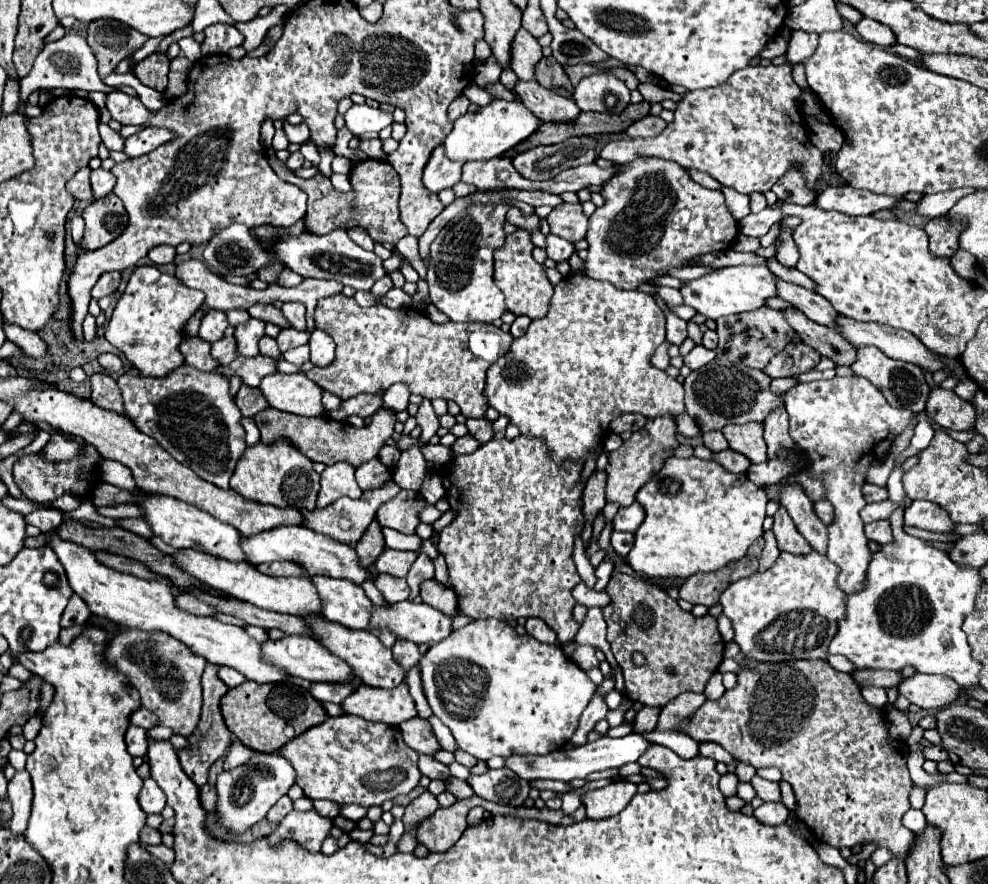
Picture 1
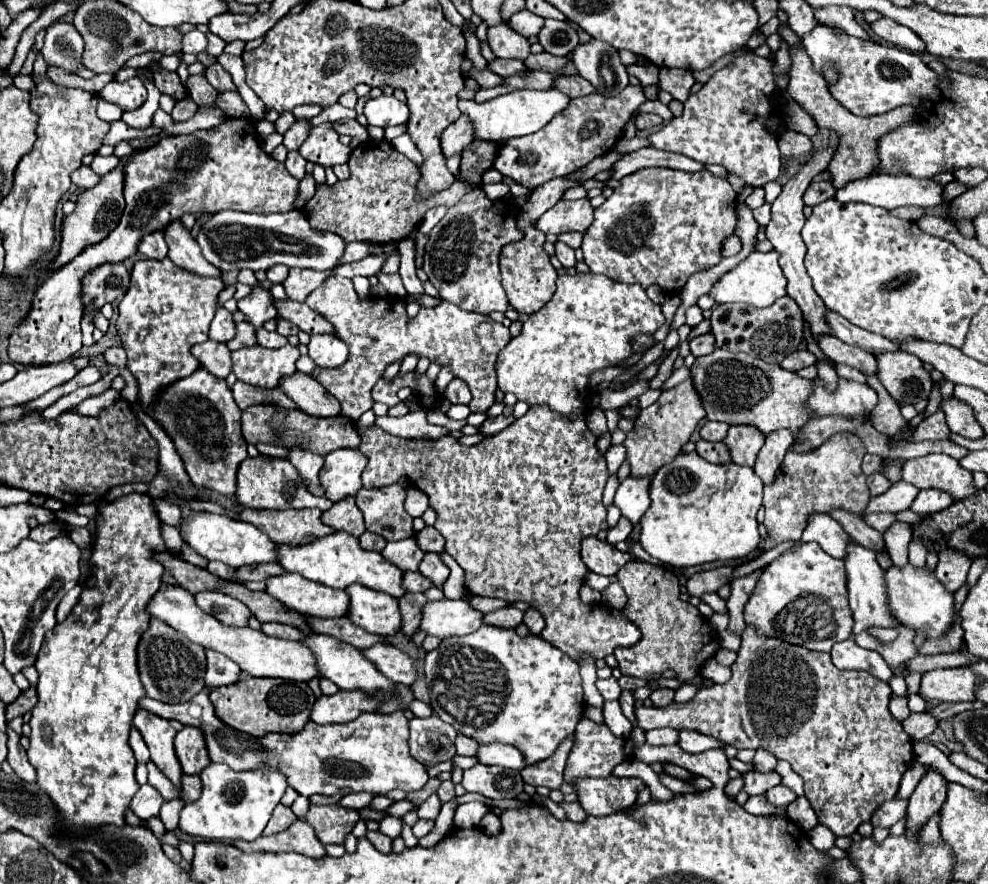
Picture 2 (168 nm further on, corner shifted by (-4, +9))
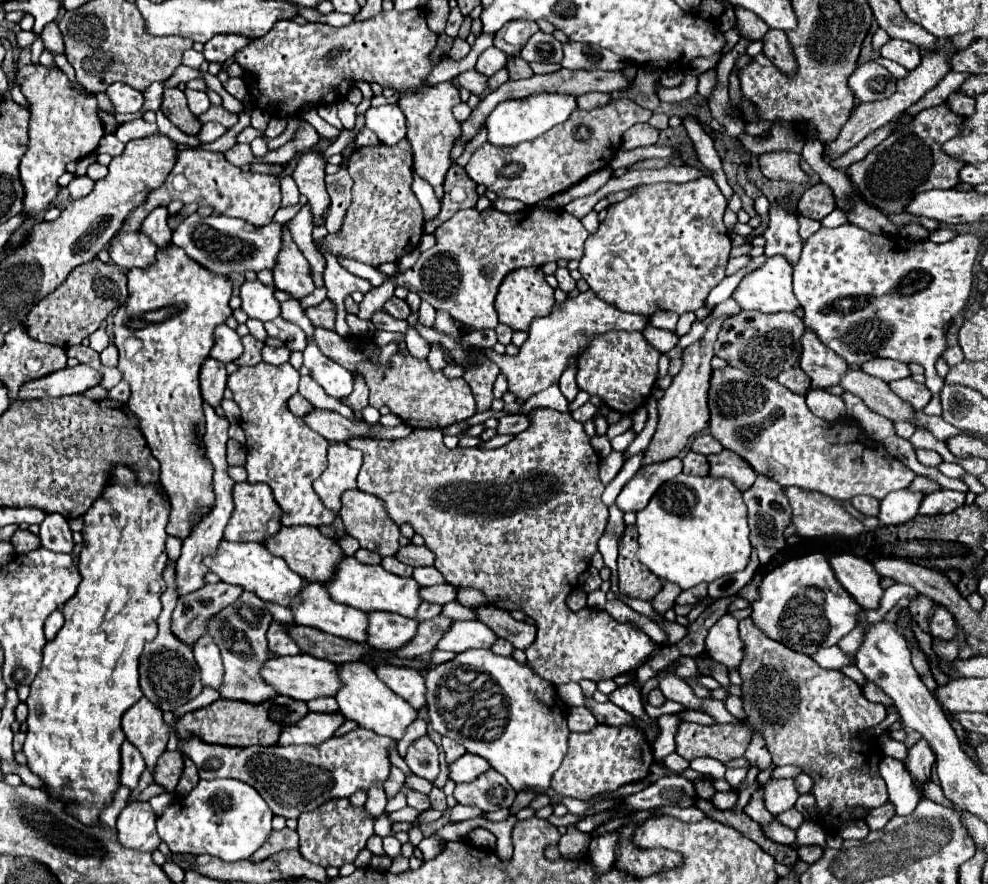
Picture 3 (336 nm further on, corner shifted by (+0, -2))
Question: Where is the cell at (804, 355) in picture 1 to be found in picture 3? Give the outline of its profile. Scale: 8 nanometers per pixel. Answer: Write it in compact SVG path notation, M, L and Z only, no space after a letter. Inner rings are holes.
M790 368L790 370L782 372L776 380L798 394L806 394L810 388L810 378L806 376L806 372L802 372L802 368Z

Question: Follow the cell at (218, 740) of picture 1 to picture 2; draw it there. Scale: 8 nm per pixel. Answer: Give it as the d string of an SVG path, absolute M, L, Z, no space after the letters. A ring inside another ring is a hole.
M184 727L176 735L174 751L182 771L188 775L202 773L202 769L210 763L206 753L206 743L202 741L202 733L198 733L198 729L194 727Z

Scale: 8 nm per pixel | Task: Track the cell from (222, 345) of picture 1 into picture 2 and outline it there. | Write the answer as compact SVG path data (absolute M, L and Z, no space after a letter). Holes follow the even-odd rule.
M246 321L244 323L238 323L236 325L236 337L232 341L228 341L226 345L228 345L230 351L256 345L256 329L254 329L254 325L250 325Z

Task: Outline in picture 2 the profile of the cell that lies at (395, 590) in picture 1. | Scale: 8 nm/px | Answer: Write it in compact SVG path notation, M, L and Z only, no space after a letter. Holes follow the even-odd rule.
M408 571L408 573L404 575L404 581L402 581L402 583L406 585L408 591L428 591L430 587L434 587L432 581L426 579L424 575L420 575L418 571L416 571L416 573L410 573L410 571Z

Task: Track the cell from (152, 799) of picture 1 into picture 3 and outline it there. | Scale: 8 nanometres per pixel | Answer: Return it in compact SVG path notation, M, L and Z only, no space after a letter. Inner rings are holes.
M132 802L118 816L118 840L126 848L152 852L160 844L156 830L156 814L148 802Z

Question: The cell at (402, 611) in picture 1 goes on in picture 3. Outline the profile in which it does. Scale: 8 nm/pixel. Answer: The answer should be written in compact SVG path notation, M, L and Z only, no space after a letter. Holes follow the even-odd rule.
M454 620L454 624L450 624L450 628L444 632L442 640L438 640L438 650L458 654L468 648L490 648L494 640L494 632L490 632L486 624L478 620Z

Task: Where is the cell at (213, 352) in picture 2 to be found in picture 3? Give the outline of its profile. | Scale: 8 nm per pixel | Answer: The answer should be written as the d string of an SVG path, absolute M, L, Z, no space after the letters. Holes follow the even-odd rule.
M208 356L202 362L200 368L200 388L202 388L202 398L212 406L220 406L222 402L222 394L226 388L226 366L220 360L212 360L212 356Z

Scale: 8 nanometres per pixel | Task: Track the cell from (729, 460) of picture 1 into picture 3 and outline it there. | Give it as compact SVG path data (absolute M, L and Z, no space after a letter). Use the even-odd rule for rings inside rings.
M688 452L684 456L684 472L686 474L694 474L694 476L706 476L710 472L710 466L708 466L708 460L706 456L702 454L696 454L696 452Z

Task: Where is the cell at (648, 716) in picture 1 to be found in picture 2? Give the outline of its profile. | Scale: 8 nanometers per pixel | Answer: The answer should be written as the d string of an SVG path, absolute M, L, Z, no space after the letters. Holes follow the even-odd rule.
M660 687L656 689L652 695L650 695L650 701L656 705L656 707L666 707L674 701L674 691L668 689L668 687Z

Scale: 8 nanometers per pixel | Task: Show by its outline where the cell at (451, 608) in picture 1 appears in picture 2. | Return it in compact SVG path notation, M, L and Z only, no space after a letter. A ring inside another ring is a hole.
M425 553L418 570L422 571L426 577L434 579L436 587L442 587L442 581L448 577L448 567L442 563L442 559L437 553Z

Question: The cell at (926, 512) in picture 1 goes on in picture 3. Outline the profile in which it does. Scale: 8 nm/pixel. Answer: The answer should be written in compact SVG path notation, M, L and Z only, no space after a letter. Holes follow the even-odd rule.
M938 490L932 494L926 494L922 504L920 504L920 514L922 516L932 516L932 514L950 514L956 508L964 506L964 492L954 492L954 490Z

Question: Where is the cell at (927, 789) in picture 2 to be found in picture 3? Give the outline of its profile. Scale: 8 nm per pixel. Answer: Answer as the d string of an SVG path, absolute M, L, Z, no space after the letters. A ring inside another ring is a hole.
M922 738L920 742L916 742L912 748L908 748L908 756L906 756L906 768L912 774L912 782L914 788L922 794L922 786L926 782L930 782L930 772L934 766L934 752L930 750L928 742Z

